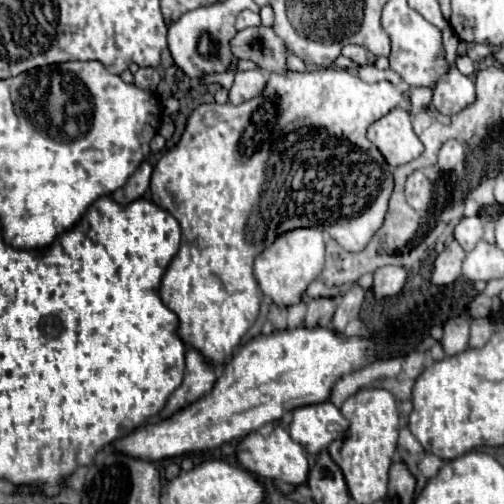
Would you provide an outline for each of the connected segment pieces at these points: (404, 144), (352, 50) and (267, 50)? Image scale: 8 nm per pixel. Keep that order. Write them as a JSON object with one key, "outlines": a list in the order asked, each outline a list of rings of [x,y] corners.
{"outlines":[[[[394,108],[368,128],[368,138],[384,154],[392,168],[418,158],[424,152],[420,138],[412,130],[412,118],[406,108]]],[[[356,44],[344,46],[342,54],[346,58],[350,58],[352,62],[356,62],[358,66],[368,66],[368,64],[374,64],[374,60],[376,60],[376,56],[372,56],[368,50],[364,50],[362,46],[356,46]]],[[[272,28],[238,30],[230,40],[230,50],[234,50],[234,56],[252,60],[268,72],[286,72],[286,46]]]]}

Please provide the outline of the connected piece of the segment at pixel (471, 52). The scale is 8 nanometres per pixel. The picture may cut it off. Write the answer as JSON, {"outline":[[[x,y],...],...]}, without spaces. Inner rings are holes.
{"outline":[[[468,44],[468,56],[474,60],[474,62],[480,62],[484,60],[488,54],[490,54],[490,46],[484,46],[484,44]]]}

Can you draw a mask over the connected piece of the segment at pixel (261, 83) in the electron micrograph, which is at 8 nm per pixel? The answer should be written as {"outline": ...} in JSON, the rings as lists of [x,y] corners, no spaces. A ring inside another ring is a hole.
{"outline":[[[240,70],[236,72],[234,84],[228,92],[228,98],[232,104],[242,104],[250,98],[254,98],[256,94],[260,94],[266,86],[266,78],[262,70]]]}

